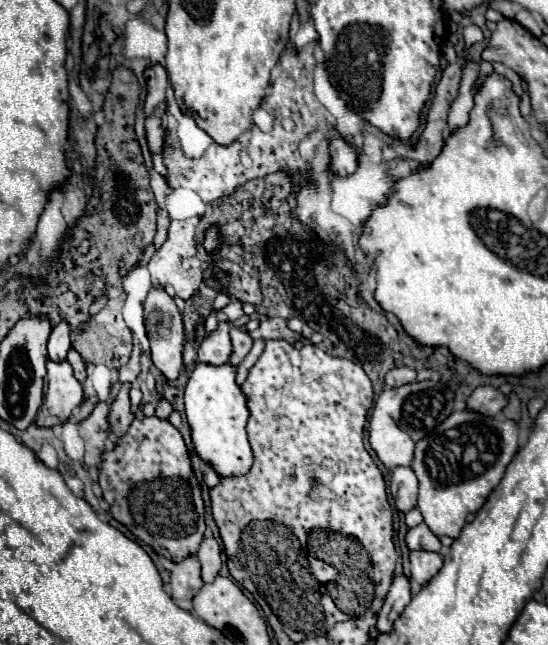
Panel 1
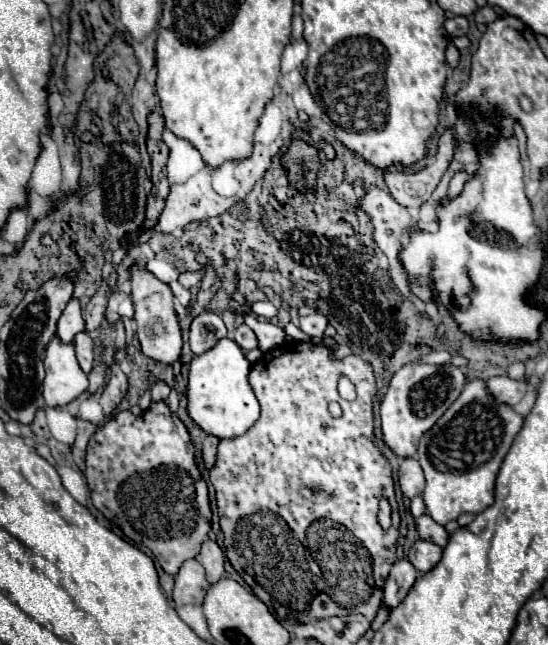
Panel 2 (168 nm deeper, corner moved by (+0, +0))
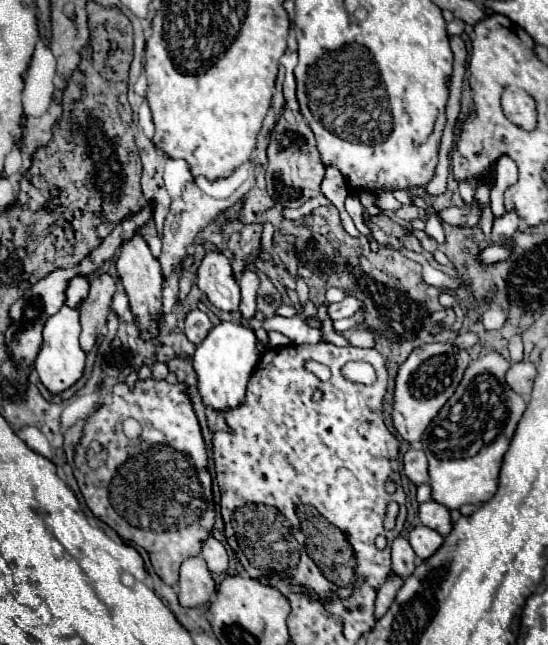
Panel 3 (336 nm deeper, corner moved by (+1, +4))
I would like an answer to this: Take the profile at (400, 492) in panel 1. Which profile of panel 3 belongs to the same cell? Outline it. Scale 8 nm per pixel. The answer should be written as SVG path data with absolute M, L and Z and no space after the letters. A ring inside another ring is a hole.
M407 450L405 456L403 456L403 472L407 474L407 478L411 482L415 482L417 486L419 484L425 484L429 480L429 472L427 472L427 456L423 450Z

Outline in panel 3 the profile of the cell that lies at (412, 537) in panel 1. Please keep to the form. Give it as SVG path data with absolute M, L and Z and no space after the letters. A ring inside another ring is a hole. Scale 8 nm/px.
M429 500L429 502L423 502L419 506L419 518L425 526L429 528L437 528L437 532L441 532L441 536L447 536L453 528L453 522L451 522L451 516L449 516L449 510L435 502L435 500Z

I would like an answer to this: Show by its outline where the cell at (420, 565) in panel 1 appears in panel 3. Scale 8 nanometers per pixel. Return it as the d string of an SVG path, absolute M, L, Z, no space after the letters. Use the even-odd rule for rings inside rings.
M415 526L409 534L409 542L411 542L411 548L415 550L417 558L419 560L427 560L441 544L443 544L443 536L433 530L433 528L427 528L427 526Z

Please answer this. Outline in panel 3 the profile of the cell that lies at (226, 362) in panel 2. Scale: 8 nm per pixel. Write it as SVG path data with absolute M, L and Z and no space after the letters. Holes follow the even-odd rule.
M221 322L213 326L193 354L193 368L199 378L203 402L215 410L229 410L243 404L245 388L259 362L259 356L261 352L257 350L257 338L251 328L235 322Z

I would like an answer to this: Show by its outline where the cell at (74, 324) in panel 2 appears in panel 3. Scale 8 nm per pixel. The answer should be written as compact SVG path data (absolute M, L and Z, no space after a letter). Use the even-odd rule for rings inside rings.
M73 276L69 280L69 284L67 284L67 292L65 294L67 294L65 304L69 304L71 308L77 308L79 302L83 298L87 298L87 294L89 294L89 278L87 276Z

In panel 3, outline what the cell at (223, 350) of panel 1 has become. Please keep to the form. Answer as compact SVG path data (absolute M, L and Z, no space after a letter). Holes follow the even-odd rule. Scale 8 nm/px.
M191 310L185 318L185 336L193 344L201 344L211 328L213 328L213 324L209 322L207 314L203 314L201 310Z

